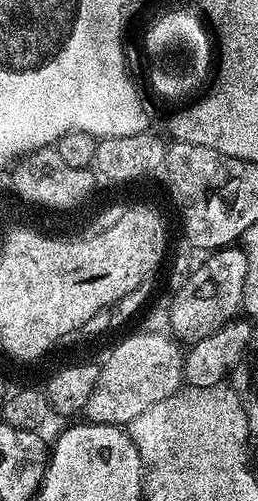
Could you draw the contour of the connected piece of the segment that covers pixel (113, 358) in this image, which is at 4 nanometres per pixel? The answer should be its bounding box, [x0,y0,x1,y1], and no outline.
[84,331,186,426]

